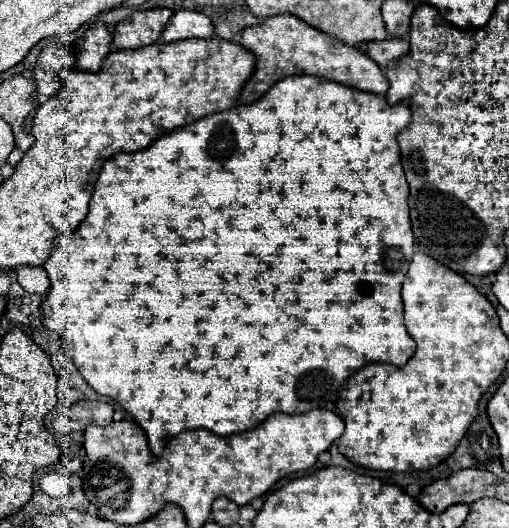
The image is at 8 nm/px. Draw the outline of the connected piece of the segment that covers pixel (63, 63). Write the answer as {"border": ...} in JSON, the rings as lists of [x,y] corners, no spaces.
{"border":[[[58,42],[46,44],[36,58],[36,66],[34,66],[32,78],[30,78],[32,82],[36,82],[38,100],[44,102],[46,98],[54,96],[54,92],[60,88],[58,72],[75,66],[76,55],[70,48],[66,48]]]}

